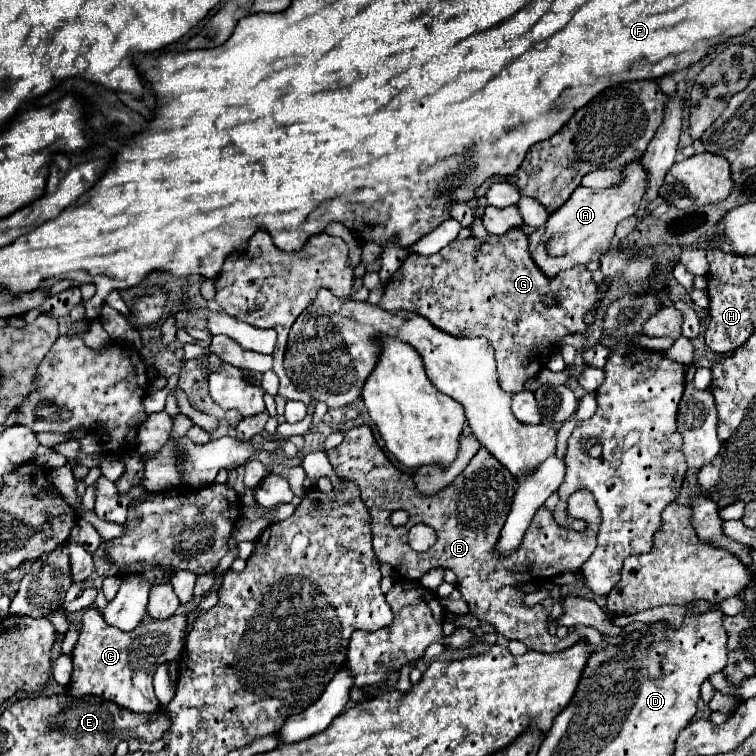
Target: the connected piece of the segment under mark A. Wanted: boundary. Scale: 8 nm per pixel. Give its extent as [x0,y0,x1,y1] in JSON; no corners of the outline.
[529,158,649,278]

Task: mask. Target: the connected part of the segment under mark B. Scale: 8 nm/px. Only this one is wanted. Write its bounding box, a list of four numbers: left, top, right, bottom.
[327,426,599,652]

